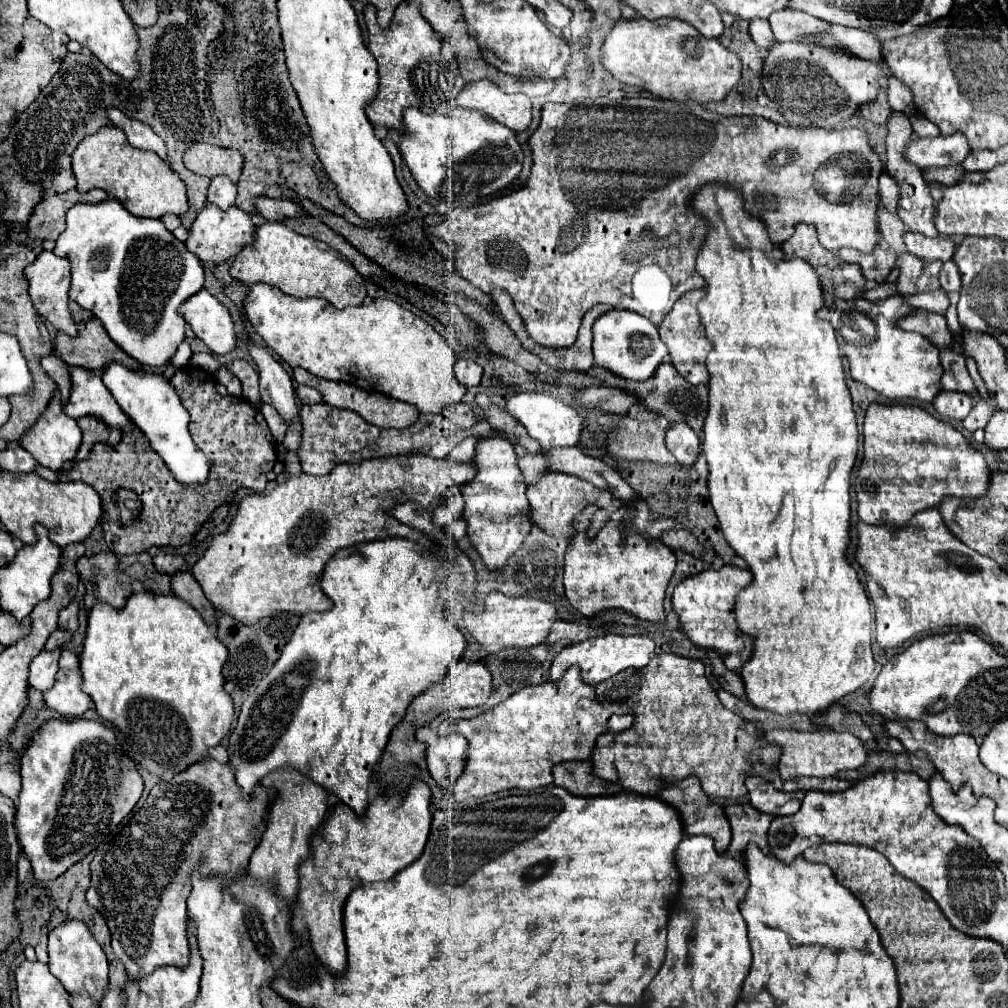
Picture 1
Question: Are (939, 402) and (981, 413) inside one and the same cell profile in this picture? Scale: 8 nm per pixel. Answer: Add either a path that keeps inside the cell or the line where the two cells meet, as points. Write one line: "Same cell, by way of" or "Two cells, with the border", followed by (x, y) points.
Two cells, with the border (961, 423), (966, 419), (966, 416), (968, 416), (968, 414), (972, 411), (972, 408), (974, 408), (975, 403)

